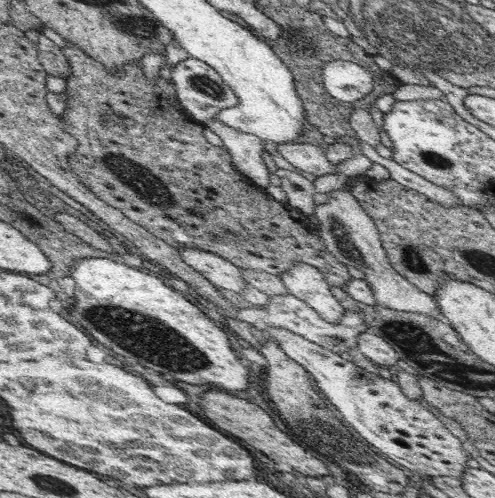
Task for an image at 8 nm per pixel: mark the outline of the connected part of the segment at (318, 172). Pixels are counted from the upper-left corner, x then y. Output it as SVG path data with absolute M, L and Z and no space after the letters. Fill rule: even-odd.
M282 143L278 145L278 152L299 170L310 172L316 177L334 175L336 167L325 155L325 147L318 147L310 143Z

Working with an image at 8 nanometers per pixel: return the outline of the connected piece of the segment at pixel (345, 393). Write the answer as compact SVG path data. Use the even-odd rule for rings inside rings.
M266 326L264 333L276 340L285 354L311 375L320 390L327 396L329 402L340 411L344 423L355 433L360 434L364 441L375 448L378 453L384 457L392 458L395 463L406 466L410 471L430 478L433 476L454 476L454 478L461 479L464 470L467 468L467 452L462 448L462 442L442 424L443 418L437 412L424 402L414 402L408 396L404 396L398 382L366 372L366 370L358 368L353 361L345 360L338 353L332 352L298 334L293 334L290 330Z

